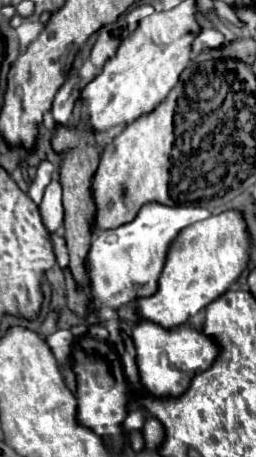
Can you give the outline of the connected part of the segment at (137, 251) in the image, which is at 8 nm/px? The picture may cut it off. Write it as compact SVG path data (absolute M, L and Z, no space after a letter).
M148 203L146 207L142 207L142 211L132 223L100 231L92 241L94 245L86 261L90 275L90 295L92 295L90 321L100 319L108 327L110 343L116 347L120 355L124 353L124 341L118 329L116 309L138 297L154 295L158 289L158 277L166 263L170 243L184 227L208 219L210 215L212 213L204 207L168 207L162 203Z

